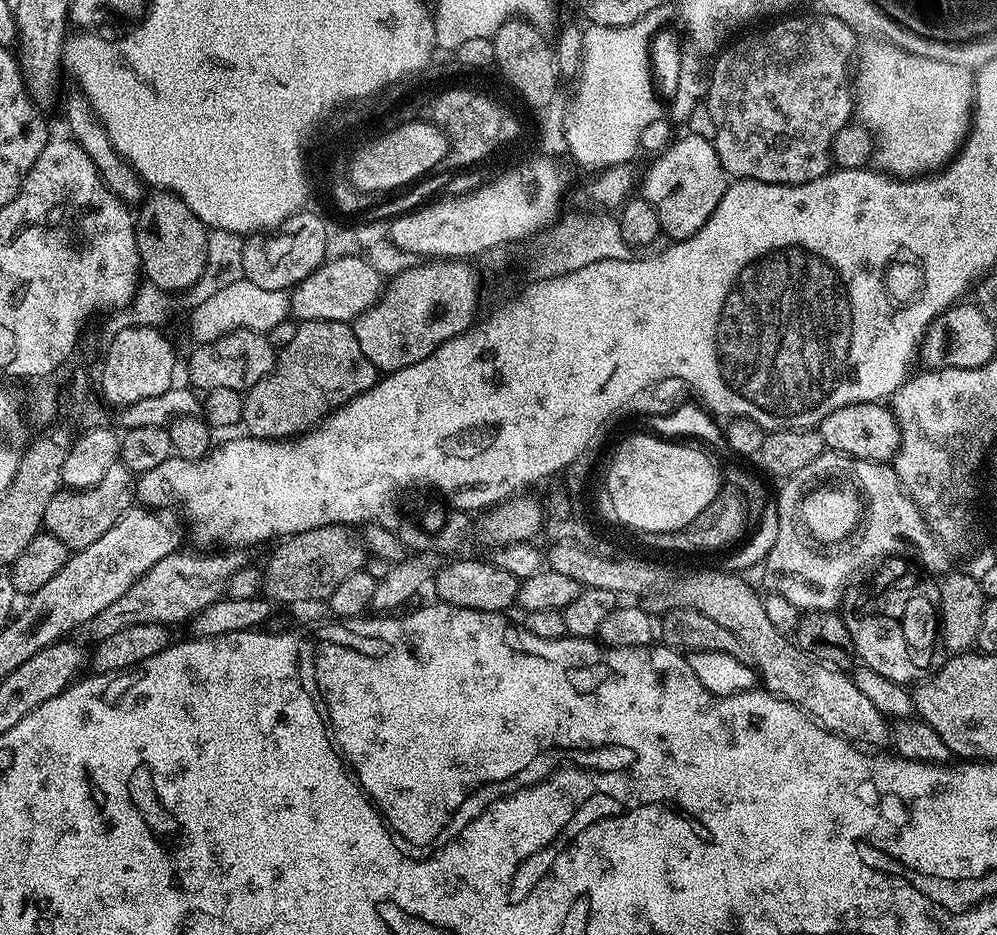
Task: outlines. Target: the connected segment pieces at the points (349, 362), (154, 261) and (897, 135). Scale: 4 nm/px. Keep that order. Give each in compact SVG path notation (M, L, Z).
M301 321L294 339L279 349L271 374L243 395L241 425L247 435L260 439L289 439L316 427L346 402L375 386L378 369L362 354L347 322Z
M153 191L139 205L136 241L143 279L167 294L183 294L194 286L206 266L209 229L172 192Z
M868 44L863 48L854 64L854 116L874 141L875 167L890 176L915 178L947 164L960 151L972 122L973 73L960 64L915 56L894 44Z

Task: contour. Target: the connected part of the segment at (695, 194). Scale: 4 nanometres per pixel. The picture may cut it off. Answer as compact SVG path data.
M693 134L685 135L681 140L680 137L673 139L638 180L639 195L654 206L661 233L672 242L698 234L698 230L706 226L710 214L714 214L718 202L722 202L722 194L729 185L711 140Z

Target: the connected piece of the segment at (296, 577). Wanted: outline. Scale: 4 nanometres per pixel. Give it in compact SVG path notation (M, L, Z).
M342 524L298 532L287 537L281 544L284 545L269 558L268 565L262 568L263 595L277 605L304 604L307 600L327 602L330 594L334 594L334 589L349 574L365 567L366 551L361 537L351 527Z

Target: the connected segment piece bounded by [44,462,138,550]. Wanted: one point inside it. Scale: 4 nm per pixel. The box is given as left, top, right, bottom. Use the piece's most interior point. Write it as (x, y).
(76, 517)

